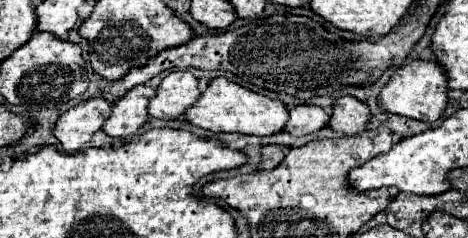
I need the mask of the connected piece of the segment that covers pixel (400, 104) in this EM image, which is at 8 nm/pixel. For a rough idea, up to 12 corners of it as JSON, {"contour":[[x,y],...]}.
{"contour":[[412,60],[378,94],[382,110],[436,122],[444,70]]}

